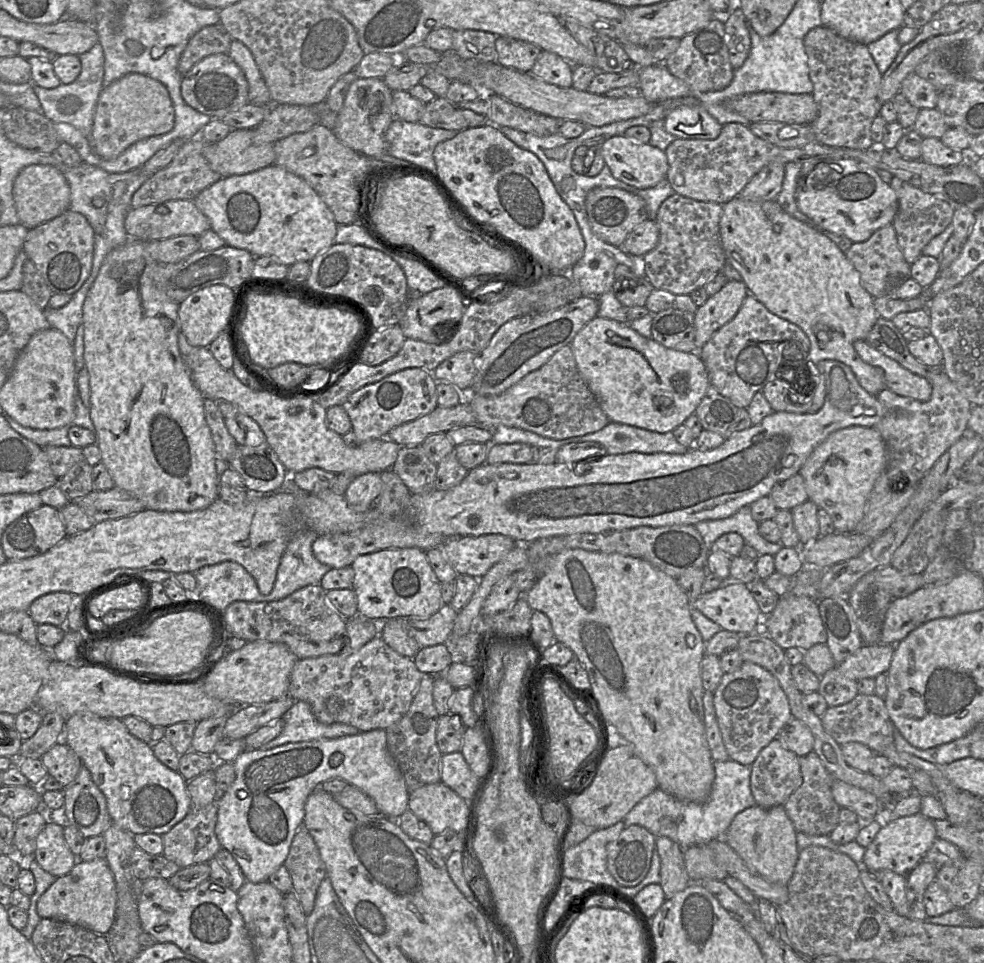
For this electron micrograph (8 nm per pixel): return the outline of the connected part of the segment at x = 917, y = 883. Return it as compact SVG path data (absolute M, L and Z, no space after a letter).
M921 860L915 868L906 875L906 898L908 904L908 918L926 920L928 918L924 893L931 882L936 880L939 867L934 863Z

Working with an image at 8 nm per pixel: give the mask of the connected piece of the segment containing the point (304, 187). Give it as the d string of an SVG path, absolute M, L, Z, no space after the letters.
M272 164L259 170L222 177L194 199L196 206L211 222L214 230L229 246L245 249L255 257L270 256L291 266L299 261L311 261L334 244L337 223L321 196L303 178Z

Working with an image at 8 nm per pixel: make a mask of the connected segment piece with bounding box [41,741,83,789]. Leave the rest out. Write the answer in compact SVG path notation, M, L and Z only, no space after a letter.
M59 741L45 752L41 761L47 773L54 777L64 789L74 781L83 766L81 759L63 741Z

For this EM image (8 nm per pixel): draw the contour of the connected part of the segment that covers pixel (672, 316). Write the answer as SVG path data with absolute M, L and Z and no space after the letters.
M666 309L655 314L652 339L661 345L681 352L697 352L695 345L694 314Z

